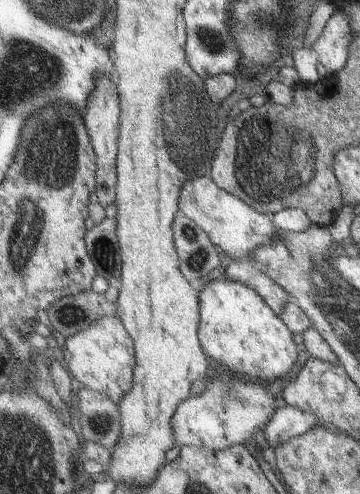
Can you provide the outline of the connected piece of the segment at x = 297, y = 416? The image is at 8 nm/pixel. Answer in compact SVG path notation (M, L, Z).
M293 407L276 409L273 416L266 422L263 430L269 445L275 448L279 443L285 442L295 435L299 436L311 427L323 425L334 433L343 433L331 424L318 419L315 414L304 413Z

